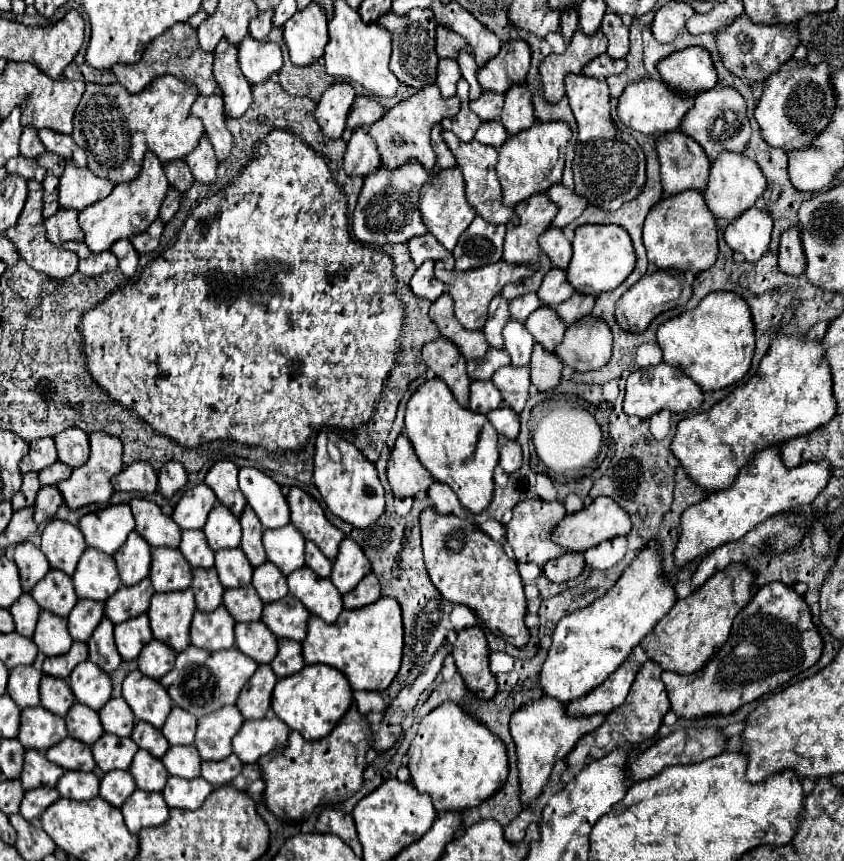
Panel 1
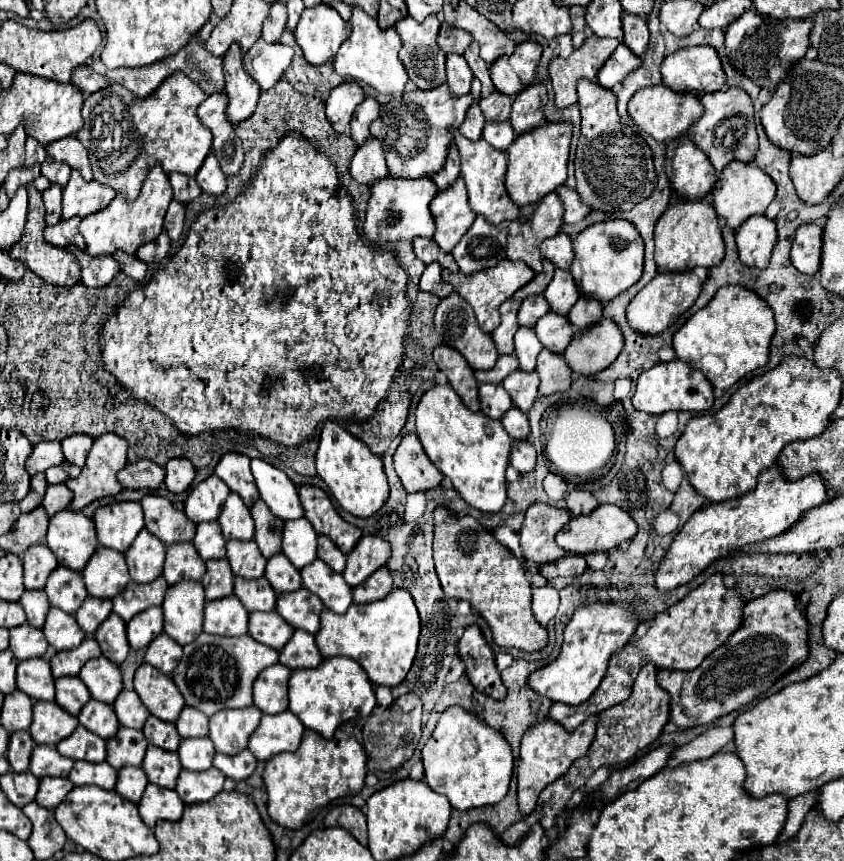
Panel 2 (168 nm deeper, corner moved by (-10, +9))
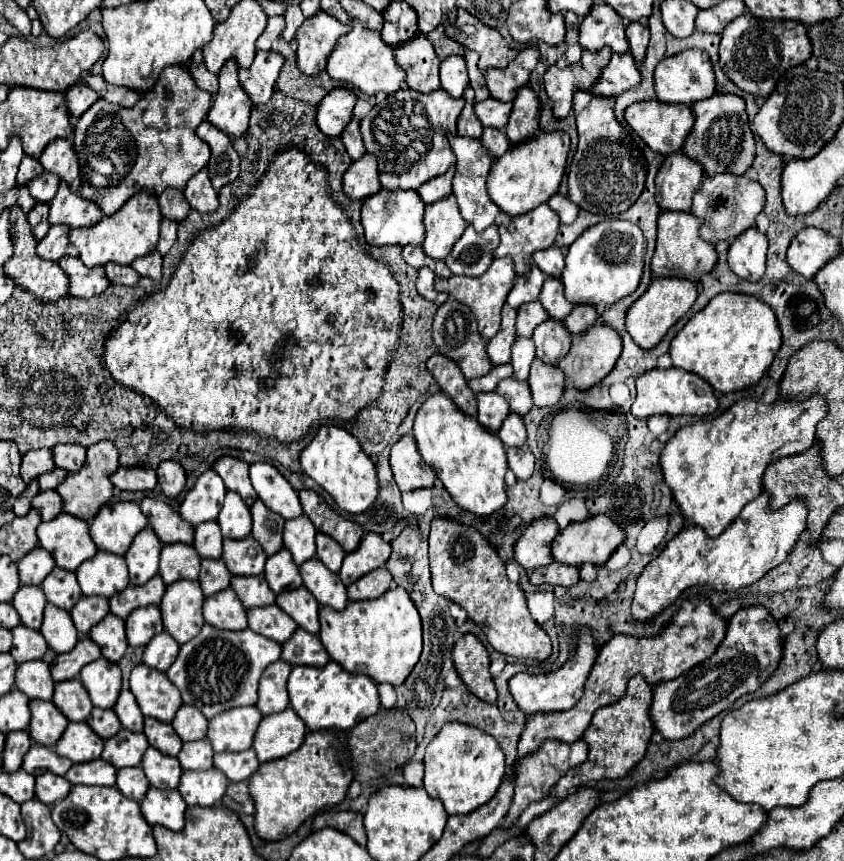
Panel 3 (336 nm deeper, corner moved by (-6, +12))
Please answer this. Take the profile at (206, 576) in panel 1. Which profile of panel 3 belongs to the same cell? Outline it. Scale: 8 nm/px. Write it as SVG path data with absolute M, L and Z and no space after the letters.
M204 559L202 571L200 571L200 585L204 591L204 597L210 597L222 589L230 587L232 573L226 569L222 559Z

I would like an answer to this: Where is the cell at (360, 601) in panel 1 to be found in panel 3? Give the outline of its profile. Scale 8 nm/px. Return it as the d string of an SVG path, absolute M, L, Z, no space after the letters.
M378 567L370 575L364 575L362 579L358 579L348 587L348 599L350 601L376 599L390 589L390 583L392 583L390 571L386 567Z

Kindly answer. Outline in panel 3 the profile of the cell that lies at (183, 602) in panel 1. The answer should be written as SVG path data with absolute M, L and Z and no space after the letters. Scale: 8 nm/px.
M176 581L166 587L160 603L164 629L182 645L190 641L204 625L202 619L204 595L198 581Z

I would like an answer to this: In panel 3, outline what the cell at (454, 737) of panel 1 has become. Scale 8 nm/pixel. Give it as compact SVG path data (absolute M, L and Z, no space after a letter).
M458 721L446 723L444 729L438 731L438 735L430 741L430 745L426 747L424 765L426 765L424 789L428 791L430 797L442 799L448 815L466 815L478 809L480 805L486 805L496 795L500 783L504 781L504 753L502 749L498 749L498 741L494 741L494 737L490 737L488 733L482 733L480 729Z

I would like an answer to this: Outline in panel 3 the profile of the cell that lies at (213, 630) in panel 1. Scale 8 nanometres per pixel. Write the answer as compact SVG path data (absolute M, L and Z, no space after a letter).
M230 587L204 601L204 621L216 629L228 631L242 631L248 627L246 609Z

